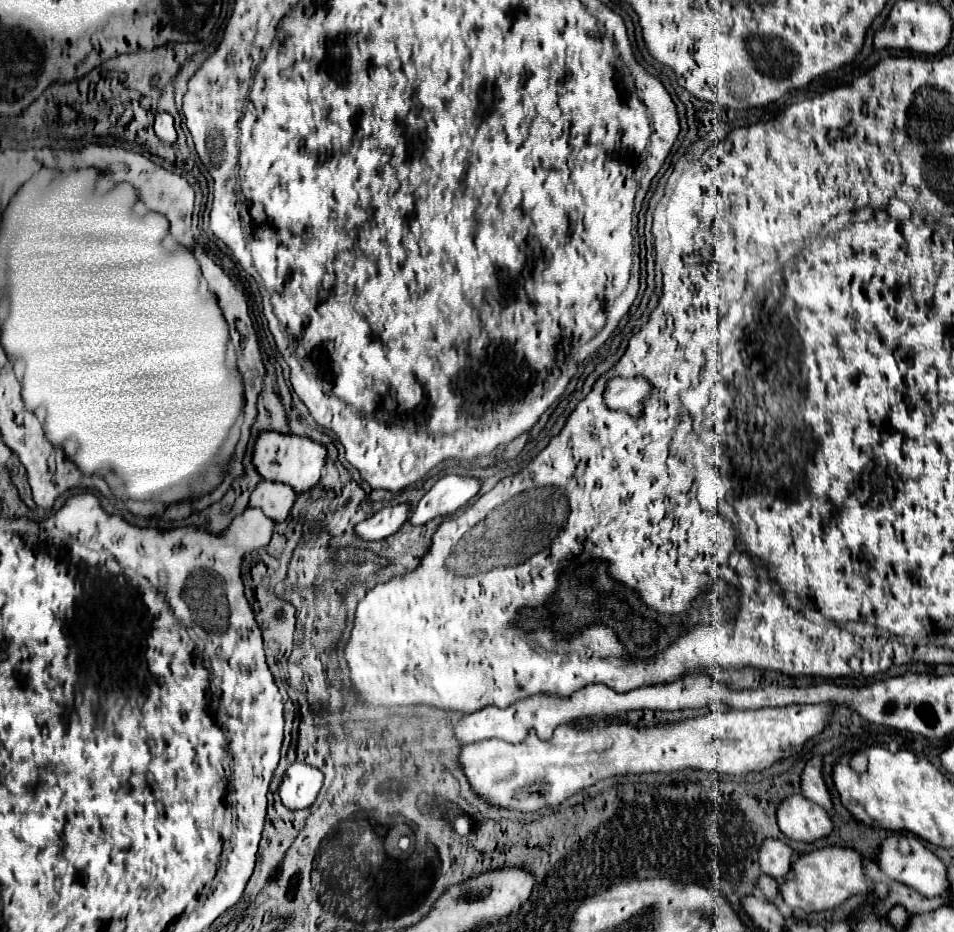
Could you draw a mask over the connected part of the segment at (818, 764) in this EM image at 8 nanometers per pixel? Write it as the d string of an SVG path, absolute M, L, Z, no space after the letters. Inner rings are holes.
M815 756L807 762L803 776L801 776L801 790L807 800L823 806L827 812L833 810L831 792L827 788L825 778L823 778L823 760L819 756Z

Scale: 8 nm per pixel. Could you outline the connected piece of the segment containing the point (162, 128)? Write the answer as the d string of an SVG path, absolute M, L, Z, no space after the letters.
M161 112L155 116L155 134L161 142L173 144L177 140L177 132L173 126L173 116L167 112Z

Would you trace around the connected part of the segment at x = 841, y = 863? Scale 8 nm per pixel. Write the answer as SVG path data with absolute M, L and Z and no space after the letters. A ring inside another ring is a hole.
M827 846L821 850L813 850L805 856L799 856L791 872L779 884L779 898L791 906L793 910L803 912L823 912L841 906L847 898L857 894L869 894L873 890L873 882L863 874L863 856L853 848L835 848Z

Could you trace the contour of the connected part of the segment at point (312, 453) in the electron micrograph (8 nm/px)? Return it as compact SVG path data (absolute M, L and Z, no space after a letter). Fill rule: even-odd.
M263 432L255 444L253 464L257 466L257 472L265 480L289 484L289 486L293 486L295 492L307 492L319 482L321 470L325 464L325 456L327 456L327 448L311 438L303 438L303 436L295 436L295 434L287 436L287 434L279 434L279 432Z

